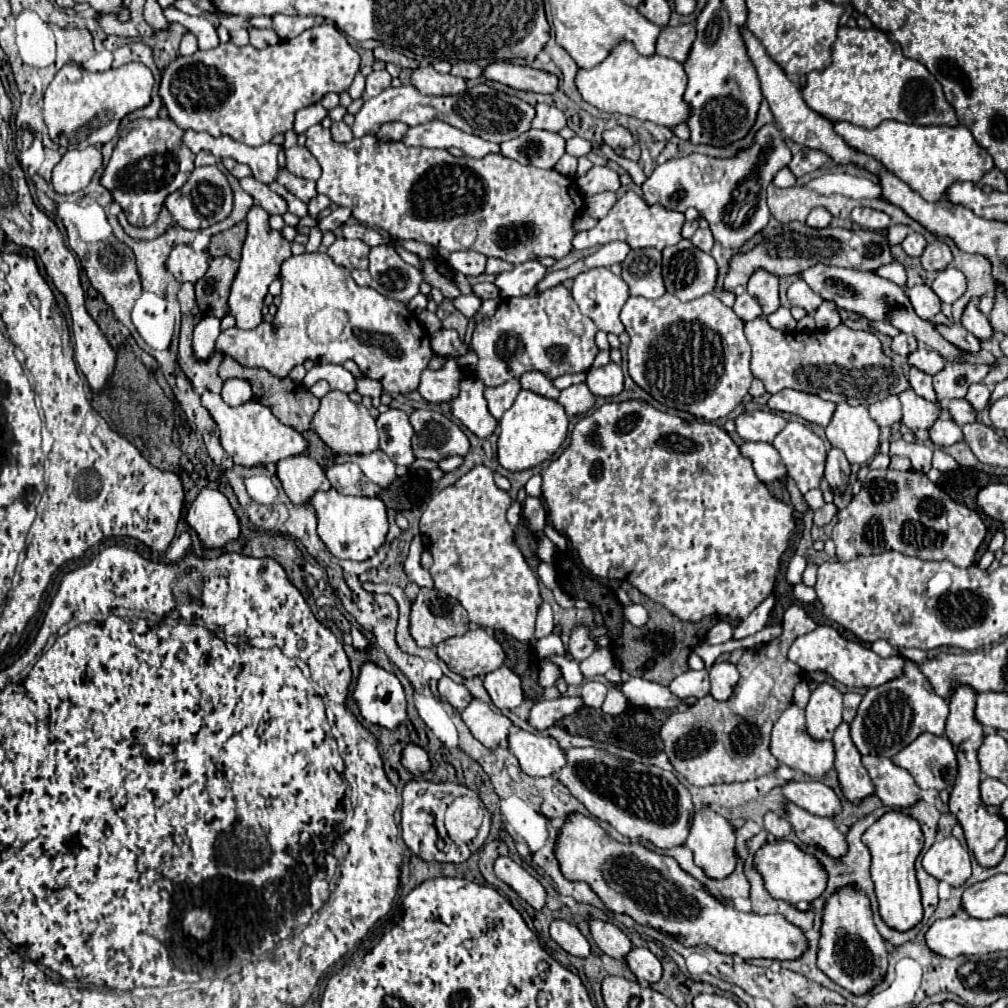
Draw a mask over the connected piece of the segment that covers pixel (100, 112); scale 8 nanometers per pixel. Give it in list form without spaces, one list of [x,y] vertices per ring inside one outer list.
[[[73,61],[65,63],[49,83],[43,99],[43,121],[49,129],[49,137],[65,149],[85,149],[89,145],[103,147],[107,141],[111,141],[117,135],[119,123],[125,115],[129,115],[131,111],[143,109],[151,103],[153,83],[155,83],[153,75],[143,63],[129,63],[123,67],[113,67],[107,71],[95,71],[95,73],[83,69]]]

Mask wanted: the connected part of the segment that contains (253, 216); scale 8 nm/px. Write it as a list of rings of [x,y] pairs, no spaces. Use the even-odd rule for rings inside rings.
[[[255,205],[247,213],[245,221],[247,221],[249,229],[247,229],[245,245],[243,245],[241,265],[239,265],[239,271],[237,271],[233,287],[231,287],[229,307],[231,307],[231,315],[237,319],[237,327],[253,329],[263,321],[263,315],[261,315],[263,299],[267,295],[271,281],[277,279],[281,263],[291,257],[291,243],[279,231],[269,227],[269,213],[265,209],[261,209],[259,205]]]

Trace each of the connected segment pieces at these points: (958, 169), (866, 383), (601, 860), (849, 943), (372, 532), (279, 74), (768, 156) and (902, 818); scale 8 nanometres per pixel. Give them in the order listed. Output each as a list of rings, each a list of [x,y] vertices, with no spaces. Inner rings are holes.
[[[835,121],[833,129],[845,139],[849,147],[877,159],[889,173],[907,183],[925,201],[937,201],[947,191],[947,185],[955,181],[977,183],[987,171],[993,169],[993,159],[985,147],[981,147],[971,131],[963,125],[943,127],[943,125],[907,125],[899,121],[883,121],[875,129],[865,129],[851,125],[847,121]]]
[[[765,317],[747,321],[743,331],[751,345],[751,371],[757,379],[763,381],[767,393],[771,395],[783,389],[797,389],[797,391],[819,395],[833,403],[845,401],[849,405],[871,405],[879,399],[885,399],[889,395],[899,395],[909,389],[907,377],[893,369],[893,361],[885,357],[885,353],[881,351],[881,341],[869,331],[855,331],[843,323],[833,331],[811,331],[811,333],[777,331],[767,323]]]
[[[571,815],[557,837],[557,847],[555,847],[557,859],[561,863],[561,871],[567,879],[571,881],[585,881],[591,885],[591,889],[601,897],[605,907],[613,913],[625,913],[633,917],[639,925],[649,925],[653,929],[659,929],[663,933],[669,933],[673,937],[685,937],[689,943],[687,947],[695,945],[709,945],[719,953],[727,955],[737,955],[741,959],[777,959],[777,961],[793,961],[801,959],[803,953],[809,949],[809,943],[805,939],[803,929],[797,925],[789,923],[783,915],[757,915],[757,913],[741,913],[733,905],[723,905],[717,901],[697,879],[693,879],[689,873],[683,873],[679,869],[679,863],[673,857],[657,855],[643,845],[629,843],[623,845],[615,841],[609,833],[605,833],[599,827],[597,819],[585,817],[585,815]]]
[[[845,887],[837,891],[825,905],[821,941],[819,941],[819,969],[837,985],[851,991],[853,995],[869,993],[887,971],[887,947],[883,937],[873,925],[873,913],[869,907],[869,899],[855,891],[853,887]]]
[[[329,489],[315,493],[311,505],[315,507],[319,519],[317,533],[335,557],[349,561],[367,561],[385,543],[389,521],[387,521],[385,503],[379,497],[349,497],[337,493],[335,489]]]
[[[325,23],[325,25],[317,25],[315,29],[307,29],[303,31],[299,37],[291,39],[291,41],[281,41],[279,45],[273,45],[273,47],[267,47],[267,49],[255,49],[253,45],[245,45],[245,47],[237,47],[233,45],[231,41],[229,43],[221,43],[219,47],[215,49],[209,49],[209,51],[195,51],[193,55],[189,57],[177,57],[175,61],[171,61],[167,65],[167,69],[163,71],[163,79],[161,79],[161,87],[159,87],[159,95],[169,111],[169,117],[177,123],[177,127],[181,129],[193,129],[193,131],[207,131],[209,135],[213,137],[221,137],[221,135],[227,135],[231,137],[233,141],[241,141],[241,143],[247,143],[247,145],[263,145],[267,141],[273,139],[273,135],[277,133],[285,133],[289,129],[293,129],[293,117],[299,109],[307,107],[307,105],[313,105],[317,101],[321,101],[321,97],[325,93],[343,93],[349,89],[355,73],[359,71],[359,53],[347,43],[345,35],[331,23]]]
[[[765,125],[757,137],[751,149],[739,151],[731,159],[713,159],[707,155],[687,155],[679,159],[669,159],[661,165],[657,165],[651,173],[651,177],[643,183],[643,197],[649,205],[661,203],[665,209],[679,209],[685,211],[687,207],[695,207],[711,225],[715,241],[723,245],[723,249],[739,249],[743,247],[751,237],[755,237],[759,231],[765,229],[769,223],[769,209],[765,201],[765,189],[771,183],[771,179],[777,175],[779,169],[783,169],[791,161],[791,151],[783,141],[781,131],[775,125]]]
[[[887,811],[865,833],[863,843],[871,851],[871,877],[879,901],[881,919],[895,931],[909,931],[923,919],[919,885],[915,879],[915,859],[923,849],[923,833],[917,819],[903,811]]]

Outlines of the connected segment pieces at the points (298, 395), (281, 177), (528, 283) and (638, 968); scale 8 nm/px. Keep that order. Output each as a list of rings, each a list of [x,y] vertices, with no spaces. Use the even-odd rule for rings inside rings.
[[[225,357],[223,363],[219,365],[219,377],[221,377],[223,381],[227,381],[227,379],[231,379],[231,377],[239,377],[239,379],[249,381],[251,387],[253,387],[255,401],[259,401],[259,403],[263,403],[265,407],[269,407],[269,409],[273,411],[273,415],[275,415],[283,425],[289,425],[289,427],[293,427],[293,429],[299,431],[299,433],[303,433],[303,431],[309,429],[311,419],[313,419],[315,411],[319,409],[319,399],[313,397],[305,387],[295,385],[289,377],[279,379],[279,377],[267,373],[265,369],[243,369],[243,367],[241,367],[237,361],[233,361],[231,357]]]
[[[280,168],[278,171],[277,181],[279,181],[279,183],[285,187],[285,189],[289,189],[291,193],[295,193],[295,195],[299,197],[299,193],[303,191],[302,188],[305,184],[306,179],[299,178],[292,173],[289,173],[286,168]]]
[[[527,261],[513,267],[507,273],[497,275],[495,285],[501,289],[501,297],[521,297],[529,295],[533,287],[545,277],[547,267],[539,261]]]
[[[635,947],[635,949],[631,949],[627,953],[625,961],[627,961],[629,969],[635,973],[637,981],[655,983],[655,981],[661,979],[661,973],[663,973],[661,963],[659,963],[659,959],[649,949],[645,949],[645,947],[639,947],[637,949]]]

